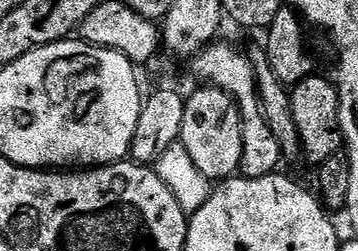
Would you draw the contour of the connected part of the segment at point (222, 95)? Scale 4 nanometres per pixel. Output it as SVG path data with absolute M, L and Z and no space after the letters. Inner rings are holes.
M198 86L191 96L185 97L184 122L180 143L192 154L200 174L212 182L233 177L242 162L242 113L238 104L224 90L213 86Z

